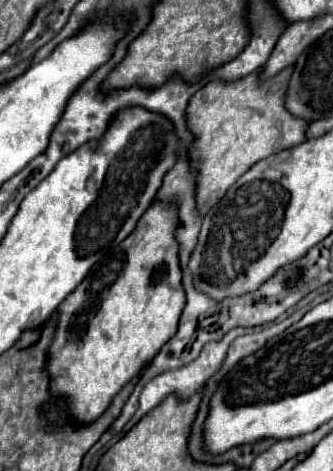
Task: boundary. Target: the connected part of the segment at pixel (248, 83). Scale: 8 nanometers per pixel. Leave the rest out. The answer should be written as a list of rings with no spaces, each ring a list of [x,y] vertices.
[[[292,66],[274,78],[262,80],[260,74],[262,68],[234,82],[216,78],[202,86],[190,100],[188,126],[196,134],[190,160],[200,172],[196,190],[200,214],[206,214],[218,204],[226,190],[258,160],[306,140],[310,122],[292,116],[284,106]]]

